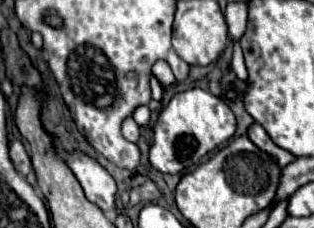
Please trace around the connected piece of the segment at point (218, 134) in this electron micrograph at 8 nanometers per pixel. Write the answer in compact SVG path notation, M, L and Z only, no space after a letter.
M199 87L185 89L177 93L169 105L161 111L157 125L153 129L153 145L149 149L149 161L155 169L163 173L181 173L197 167L199 159L211 149L233 137L235 115L229 105L209 91Z

